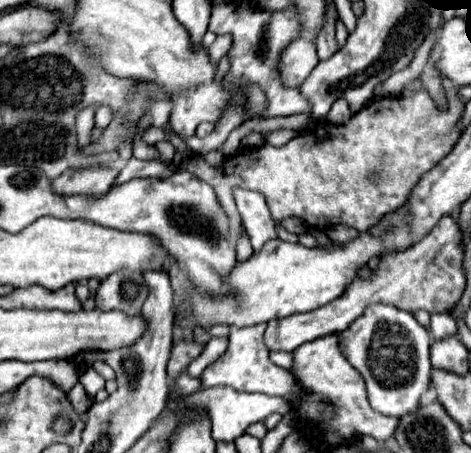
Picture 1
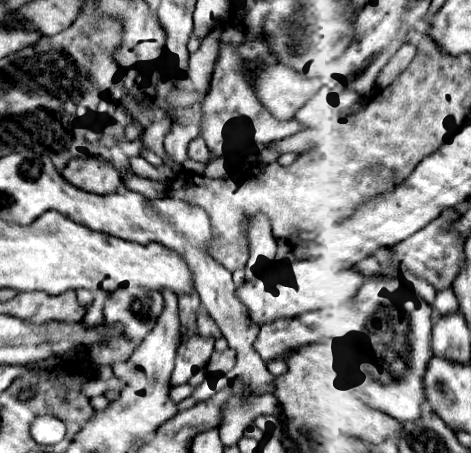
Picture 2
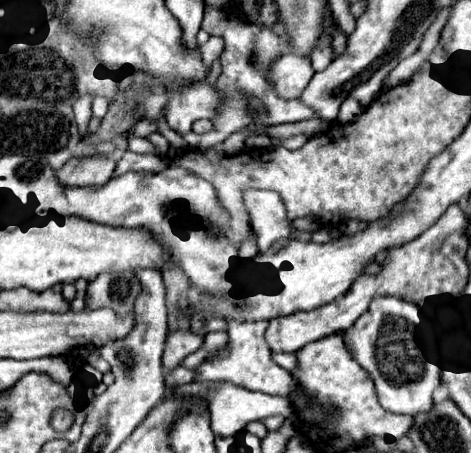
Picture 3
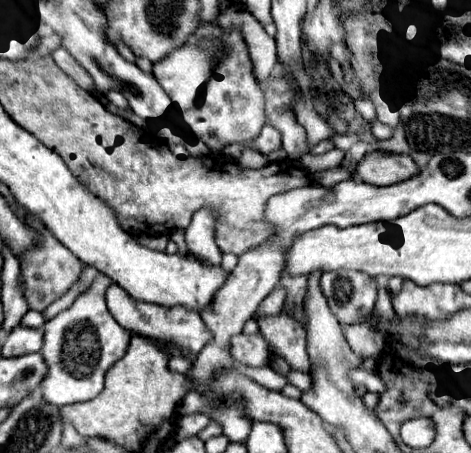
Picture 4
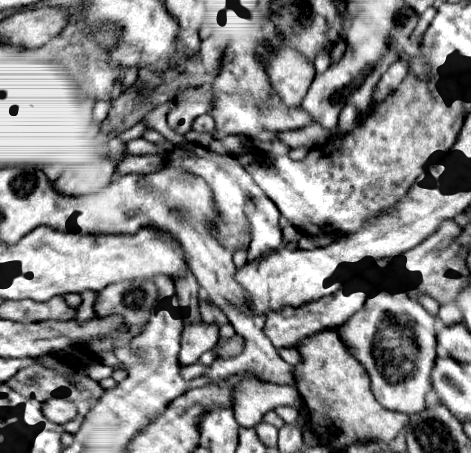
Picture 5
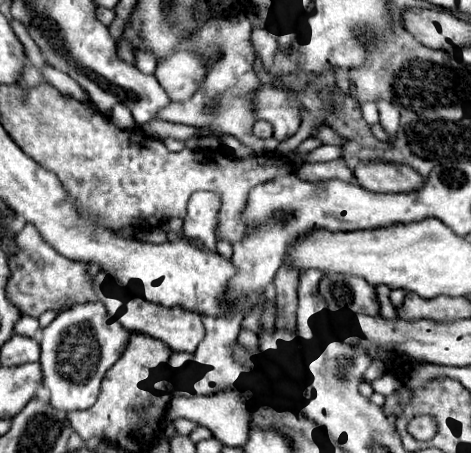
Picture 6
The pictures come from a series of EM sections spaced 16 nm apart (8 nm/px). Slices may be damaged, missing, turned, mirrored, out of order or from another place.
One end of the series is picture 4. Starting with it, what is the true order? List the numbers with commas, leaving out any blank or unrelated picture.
4, 2, 5, 6, 3, 1

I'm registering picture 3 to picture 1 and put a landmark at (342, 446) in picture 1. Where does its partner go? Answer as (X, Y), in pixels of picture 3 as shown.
(351, 448)

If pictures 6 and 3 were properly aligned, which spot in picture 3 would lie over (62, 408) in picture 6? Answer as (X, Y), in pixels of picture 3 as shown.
(420, 412)

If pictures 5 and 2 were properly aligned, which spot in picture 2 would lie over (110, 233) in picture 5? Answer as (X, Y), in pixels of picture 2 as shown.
(120, 237)

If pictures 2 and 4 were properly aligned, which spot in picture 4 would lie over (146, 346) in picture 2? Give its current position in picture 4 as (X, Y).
(335, 330)

